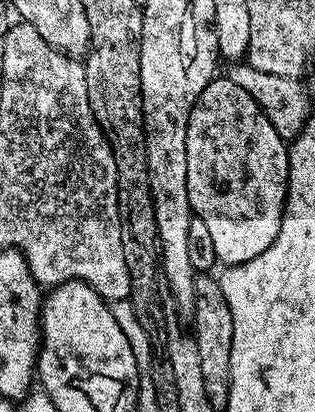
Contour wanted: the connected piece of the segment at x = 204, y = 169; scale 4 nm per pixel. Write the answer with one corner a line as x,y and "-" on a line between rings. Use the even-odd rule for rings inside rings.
215,78
211,80
208,86
204,86
200,98
192,106
190,117
188,118
186,149
188,150
188,198
190,199
190,211
207,224
208,234
212,237
212,246
216,249
218,264
222,266
243,264
252,258
256,258
256,254
264,254
264,250
268,250
268,246
272,246
272,242
276,238
276,234
280,230
286,215
286,187
290,177
290,153
287,141
282,139
280,134
276,132
275,126
272,126
272,122
265,116
264,110
261,109
261,106
253,100
252,95
248,94
248,91
244,90
243,87
236,86
235,82
227,78

